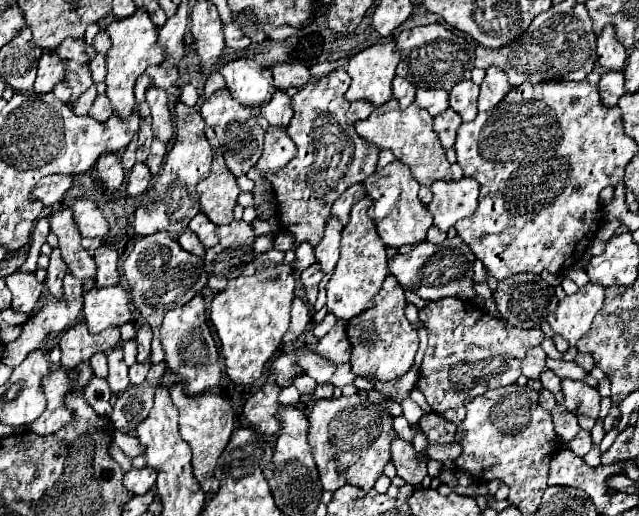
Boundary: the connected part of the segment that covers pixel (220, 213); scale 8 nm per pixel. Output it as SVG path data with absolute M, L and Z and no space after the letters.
M206 127L206 137L214 151L214 157L212 157L212 173L204 181L198 181L200 211L204 211L204 215L214 225L226 225L228 221L234 219L232 209L236 205L236 197L240 189L236 185L236 179L232 177L232 173L228 173L224 165L220 143L212 127Z

